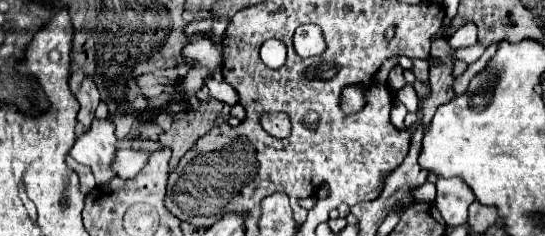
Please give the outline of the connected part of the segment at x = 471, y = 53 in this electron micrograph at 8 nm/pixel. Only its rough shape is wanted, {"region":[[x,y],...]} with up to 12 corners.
{"region":[[480,43],[472,47],[454,51],[456,59],[474,63],[482,57]]}

